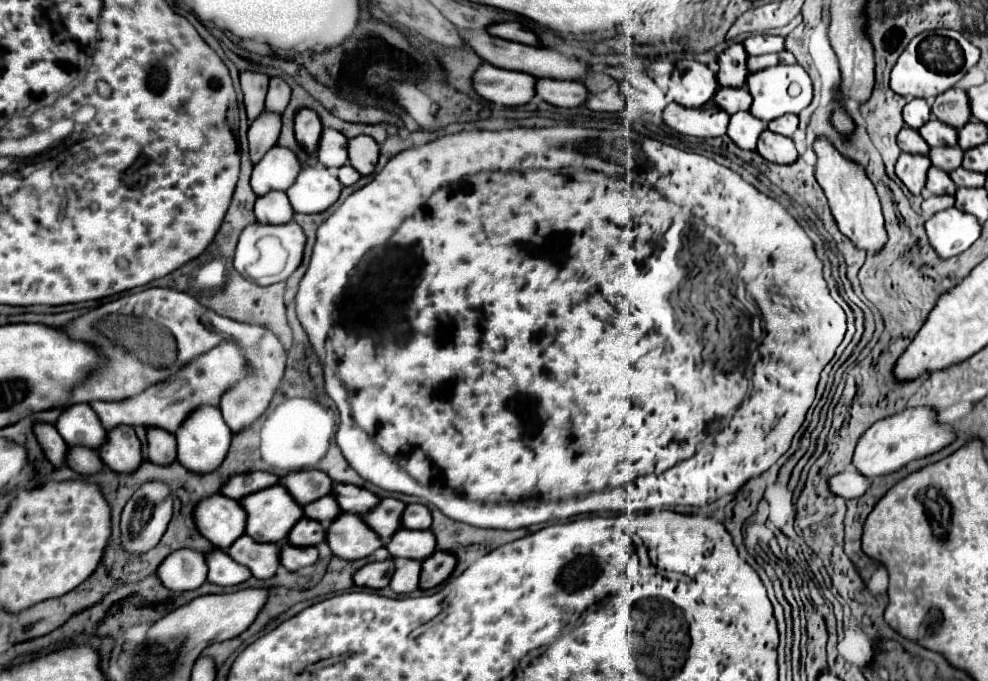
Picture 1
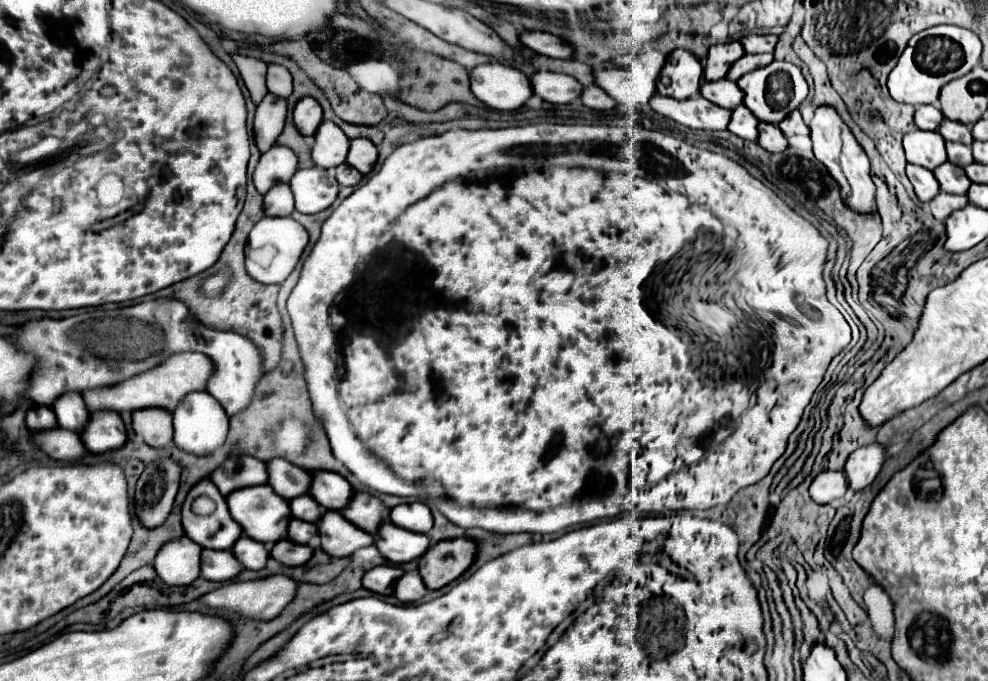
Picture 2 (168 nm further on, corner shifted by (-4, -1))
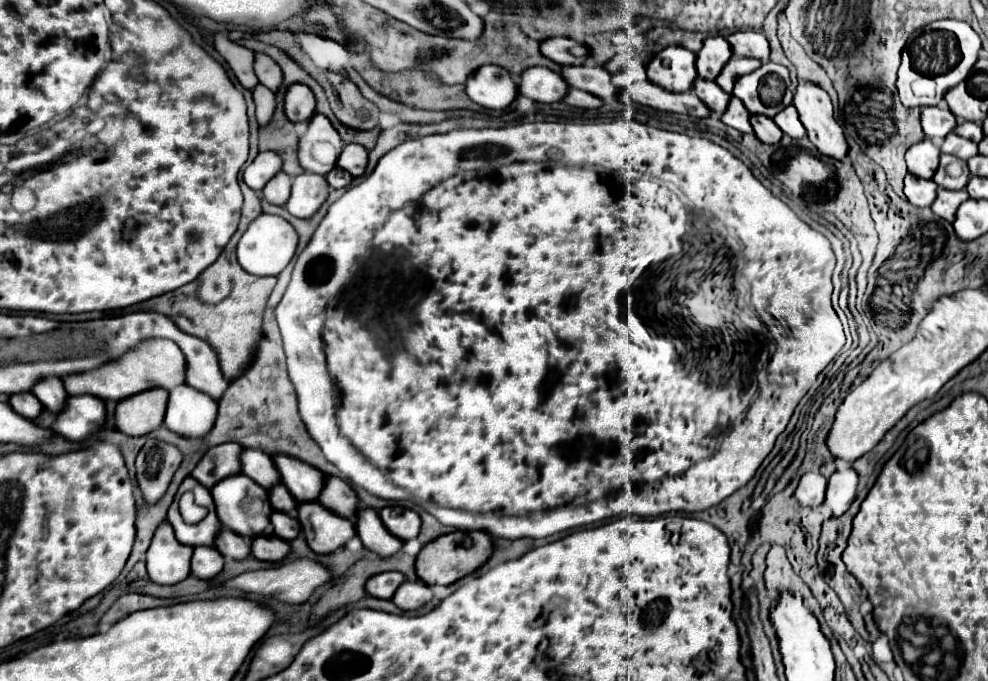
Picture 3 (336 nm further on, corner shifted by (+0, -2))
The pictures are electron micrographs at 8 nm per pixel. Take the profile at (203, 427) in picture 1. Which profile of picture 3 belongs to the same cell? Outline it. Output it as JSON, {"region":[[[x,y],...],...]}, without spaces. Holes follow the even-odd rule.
{"region":[[[182,385],[170,391],[164,427],[186,439],[202,439],[210,433],[218,417],[218,403],[206,393]]]}

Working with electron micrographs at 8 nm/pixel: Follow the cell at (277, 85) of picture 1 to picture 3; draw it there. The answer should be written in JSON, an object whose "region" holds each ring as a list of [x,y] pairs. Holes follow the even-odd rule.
{"region":[[[256,53],[256,61],[254,61],[254,71],[256,71],[256,77],[258,81],[268,87],[270,91],[278,91],[282,81],[284,81],[284,75],[278,67],[278,63],[274,63],[268,55],[262,55],[262,53]]]}

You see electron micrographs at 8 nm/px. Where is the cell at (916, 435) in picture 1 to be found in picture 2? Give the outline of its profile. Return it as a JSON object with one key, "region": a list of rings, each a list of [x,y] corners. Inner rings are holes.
{"region":[[[872,442],[870,446],[854,450],[844,466],[844,474],[848,480],[848,486],[852,490],[862,490],[874,482],[878,476],[882,464],[884,464],[884,446]]]}

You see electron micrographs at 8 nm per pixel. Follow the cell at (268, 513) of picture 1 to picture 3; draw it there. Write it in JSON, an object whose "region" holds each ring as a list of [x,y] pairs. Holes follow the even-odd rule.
{"region":[[[246,475],[226,477],[220,483],[216,483],[210,493],[214,497],[216,513],[218,513],[218,519],[222,521],[224,529],[230,529],[248,539],[260,537],[262,533],[268,531],[270,515],[272,515],[270,497],[268,497],[268,491],[262,489],[258,483],[254,483],[250,477],[246,477]]]}

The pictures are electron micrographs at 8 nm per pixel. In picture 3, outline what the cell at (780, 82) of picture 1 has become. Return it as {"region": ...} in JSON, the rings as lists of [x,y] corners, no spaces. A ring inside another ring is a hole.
{"region":[[[764,63],[754,73],[738,77],[734,95],[746,105],[752,115],[774,117],[784,109],[782,97],[790,83],[790,71],[778,63]]]}

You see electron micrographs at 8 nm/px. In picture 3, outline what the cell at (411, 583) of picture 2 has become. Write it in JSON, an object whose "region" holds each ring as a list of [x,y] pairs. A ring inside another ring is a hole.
{"region":[[[404,581],[392,597],[392,601],[402,611],[416,611],[430,599],[432,599],[432,589],[420,581]]]}

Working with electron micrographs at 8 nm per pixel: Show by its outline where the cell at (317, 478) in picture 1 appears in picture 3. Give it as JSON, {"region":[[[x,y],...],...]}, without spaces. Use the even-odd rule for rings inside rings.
{"region":[[[244,449],[240,459],[242,459],[242,473],[246,473],[250,479],[254,479],[266,491],[270,491],[272,487],[282,483],[280,471],[276,469],[270,455],[266,455],[258,449]]]}

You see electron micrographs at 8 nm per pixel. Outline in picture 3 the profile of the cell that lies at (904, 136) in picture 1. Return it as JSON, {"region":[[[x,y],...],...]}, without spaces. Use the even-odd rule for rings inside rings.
{"region":[[[924,139],[906,151],[908,171],[914,173],[916,177],[932,179],[934,171],[938,169],[938,157],[940,157],[940,149],[930,139]]]}

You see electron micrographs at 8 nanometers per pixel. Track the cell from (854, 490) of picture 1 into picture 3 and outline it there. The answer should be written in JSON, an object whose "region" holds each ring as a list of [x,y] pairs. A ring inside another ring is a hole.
{"region":[[[804,473],[794,495],[804,507],[820,507],[826,499],[826,487],[828,487],[828,479],[824,475]]]}

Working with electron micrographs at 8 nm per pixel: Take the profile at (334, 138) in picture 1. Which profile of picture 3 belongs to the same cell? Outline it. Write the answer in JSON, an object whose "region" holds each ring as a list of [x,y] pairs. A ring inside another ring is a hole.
{"region":[[[314,115],[308,123],[306,135],[300,137],[298,159],[310,173],[330,173],[336,167],[338,155],[344,149],[344,141],[324,115]]]}

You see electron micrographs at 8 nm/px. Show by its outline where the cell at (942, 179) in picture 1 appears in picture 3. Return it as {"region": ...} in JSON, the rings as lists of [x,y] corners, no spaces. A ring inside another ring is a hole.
{"region":[[[942,155],[940,167],[938,167],[938,171],[934,173],[932,179],[938,187],[950,189],[950,191],[960,191],[960,189],[966,187],[970,173],[968,173],[968,167],[962,159],[958,159],[954,155]]]}

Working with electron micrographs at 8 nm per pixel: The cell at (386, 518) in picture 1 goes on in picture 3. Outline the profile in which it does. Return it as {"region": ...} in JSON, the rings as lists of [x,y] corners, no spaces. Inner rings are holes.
{"region":[[[326,477],[324,489],[322,489],[322,495],[318,497],[318,501],[326,509],[334,511],[336,515],[350,519],[350,521],[356,521],[360,499],[346,481],[342,481],[338,477]]]}

